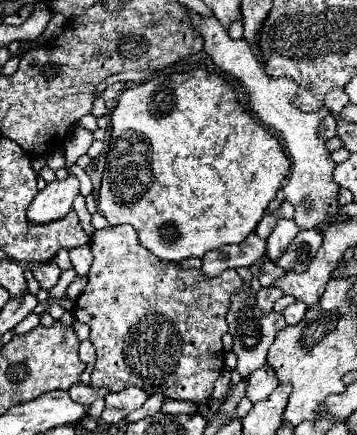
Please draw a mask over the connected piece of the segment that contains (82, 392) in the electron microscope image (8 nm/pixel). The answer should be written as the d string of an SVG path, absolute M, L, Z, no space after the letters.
M77 382L69 388L71 398L79 400L83 404L91 404L95 398L101 396L101 392L105 392L105 388L95 388L95 386L89 386L89 384L83 384L83 382Z

